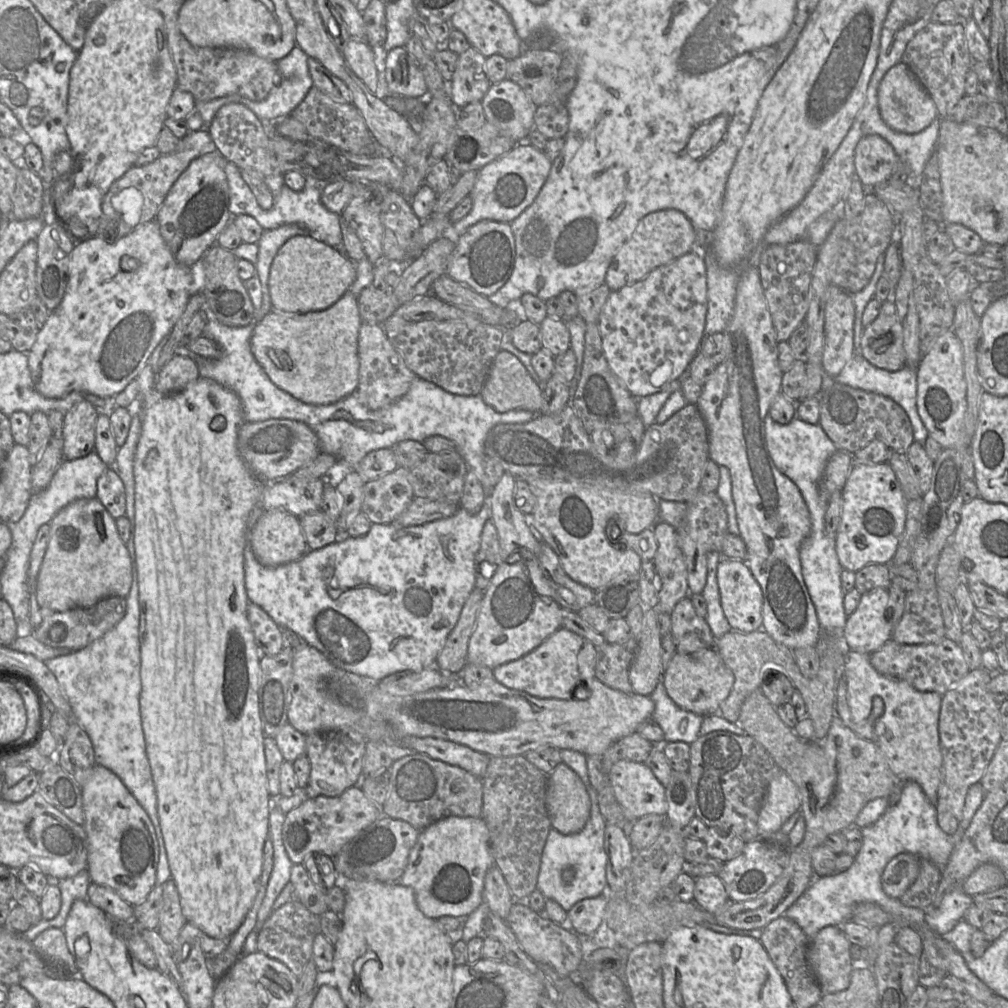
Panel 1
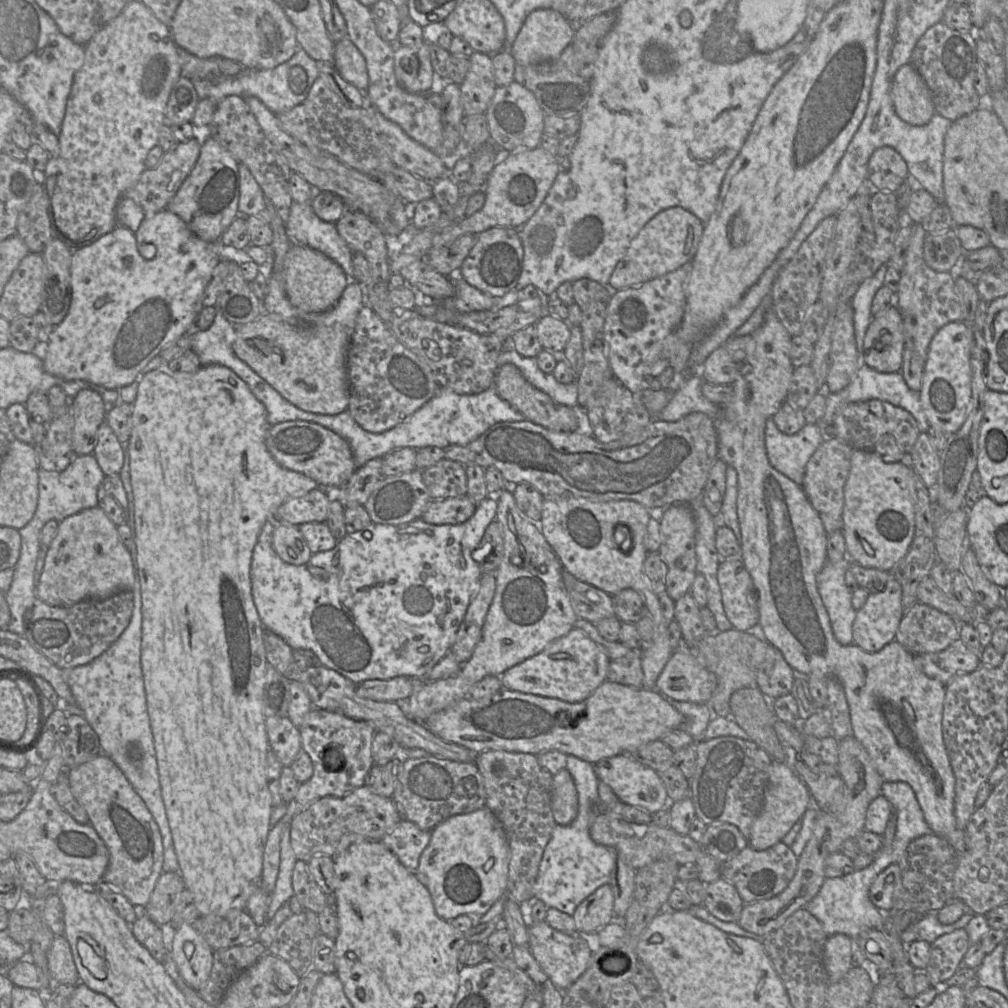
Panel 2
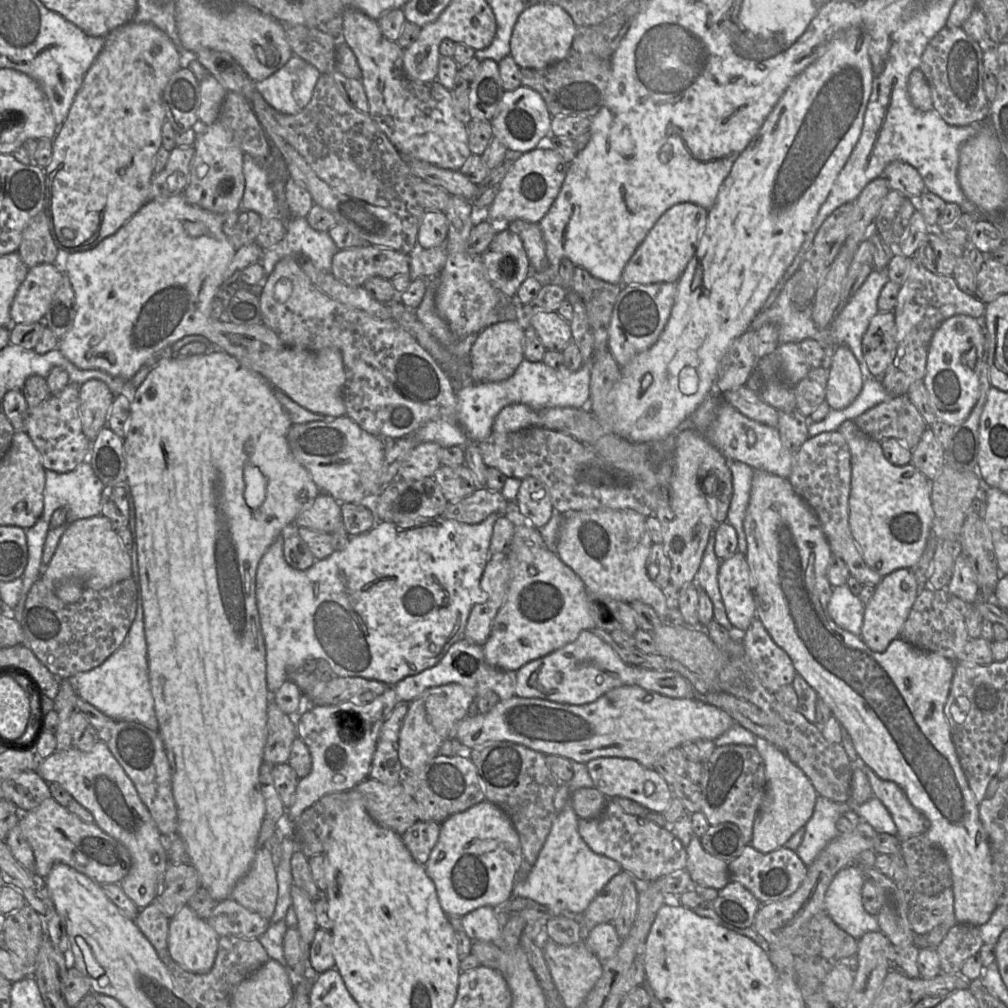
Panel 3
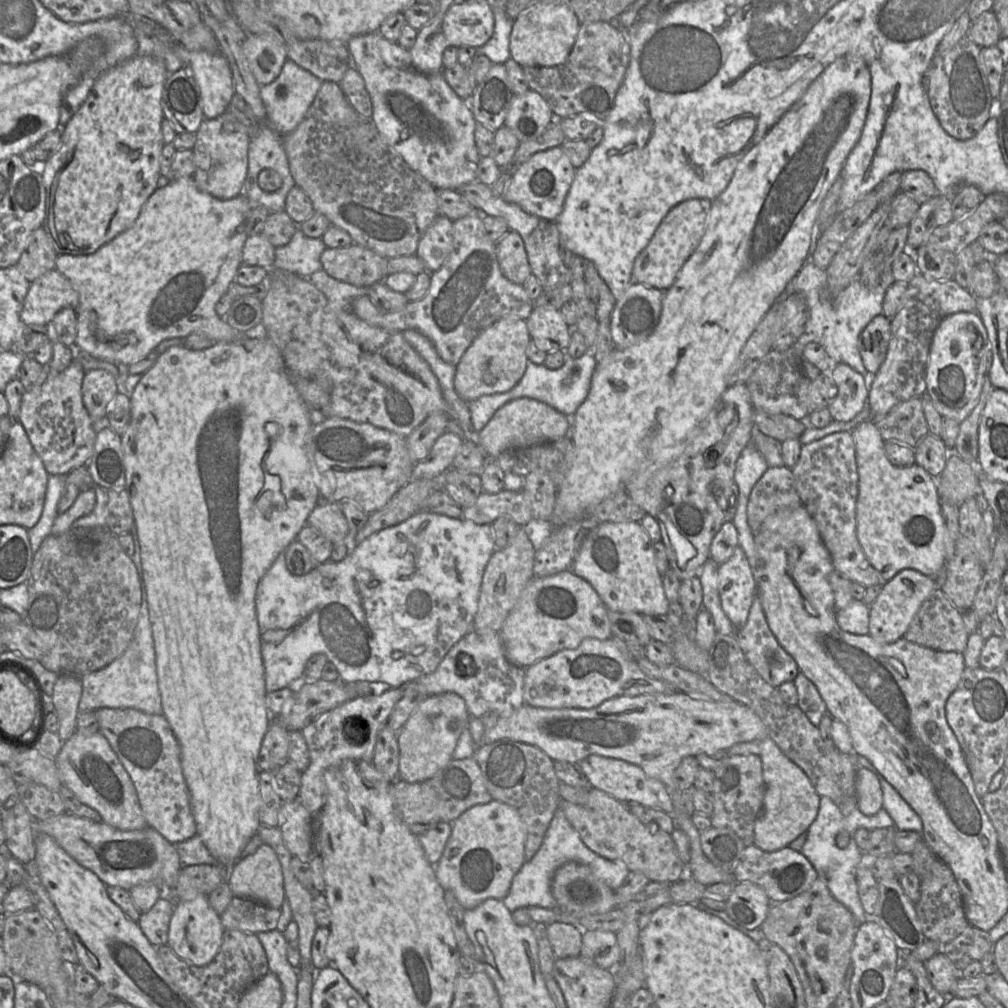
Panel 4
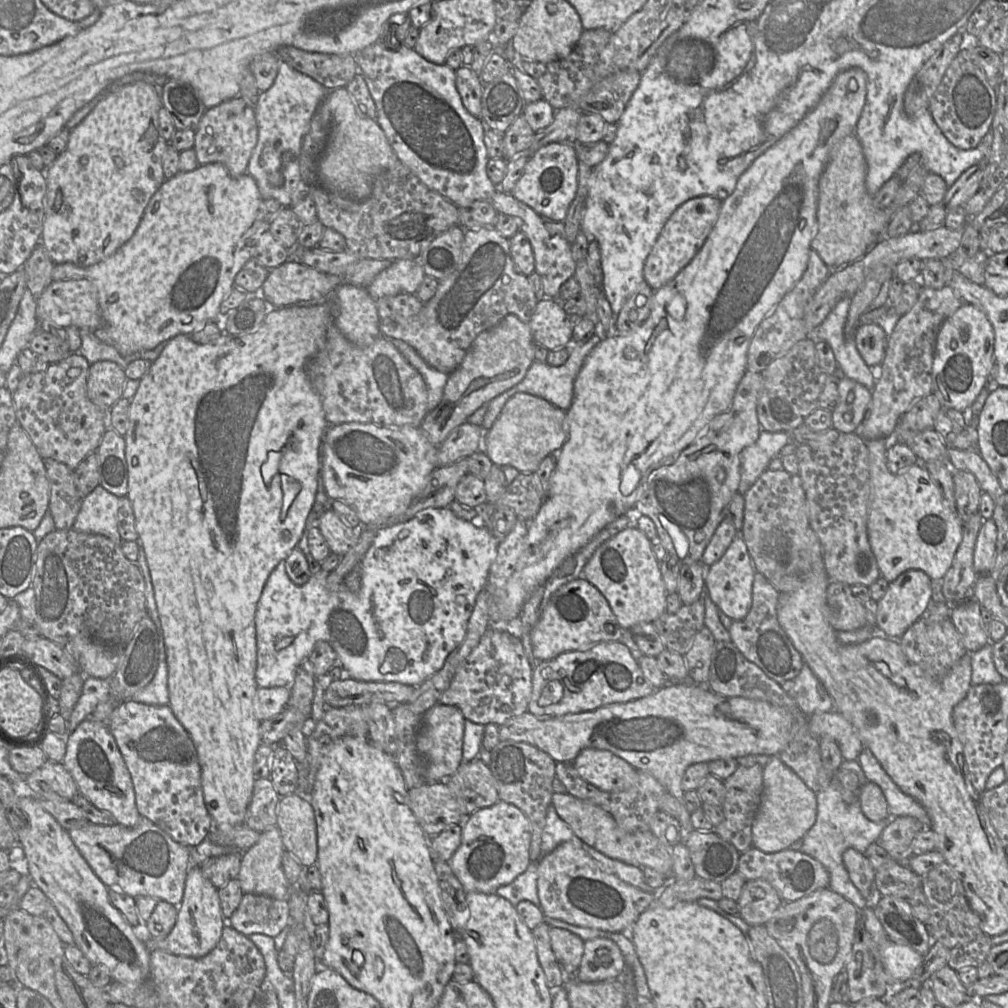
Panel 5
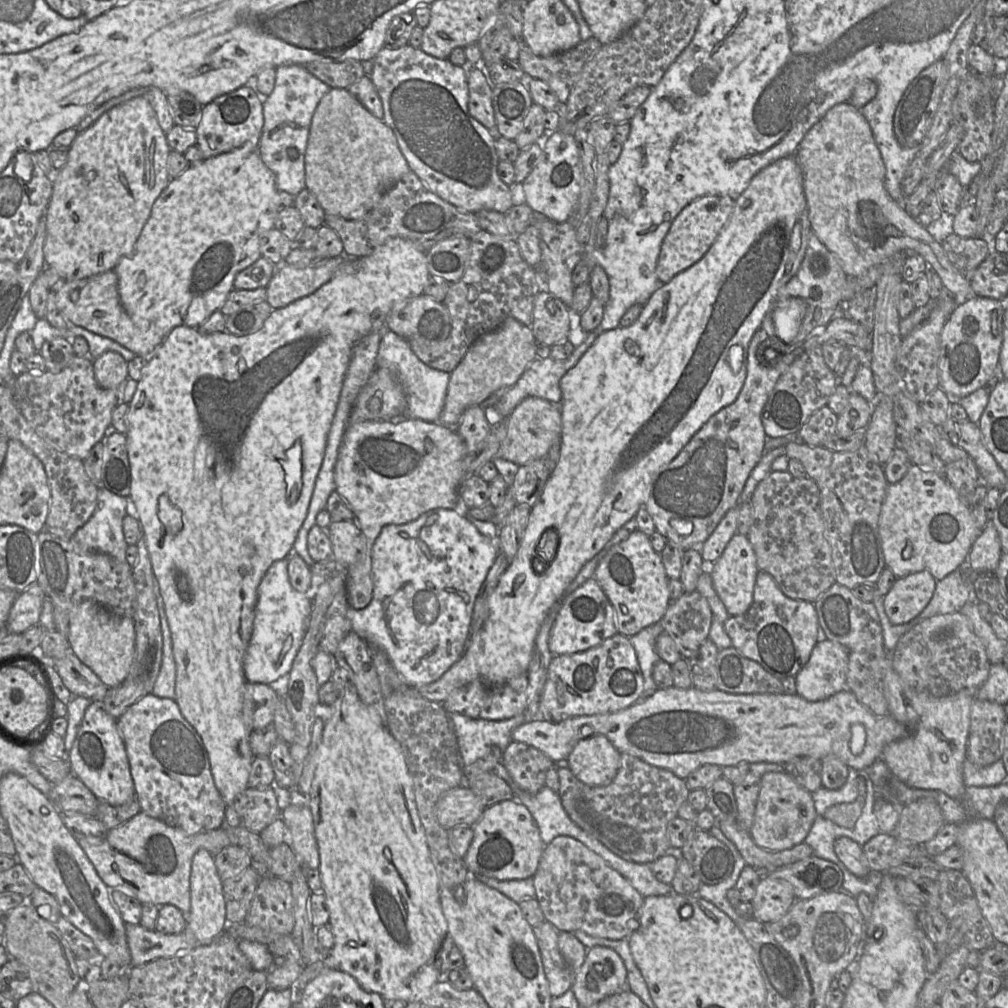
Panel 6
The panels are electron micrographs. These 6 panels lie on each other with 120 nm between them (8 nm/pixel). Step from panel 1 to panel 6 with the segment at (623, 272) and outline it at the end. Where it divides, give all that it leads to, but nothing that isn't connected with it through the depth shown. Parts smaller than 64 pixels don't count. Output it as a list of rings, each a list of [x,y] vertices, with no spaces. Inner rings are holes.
[[[704,195],[689,202],[677,214],[660,246],[656,264],[656,275],[660,284],[669,282],[674,276],[698,262],[711,248],[735,207],[735,200],[727,195]]]

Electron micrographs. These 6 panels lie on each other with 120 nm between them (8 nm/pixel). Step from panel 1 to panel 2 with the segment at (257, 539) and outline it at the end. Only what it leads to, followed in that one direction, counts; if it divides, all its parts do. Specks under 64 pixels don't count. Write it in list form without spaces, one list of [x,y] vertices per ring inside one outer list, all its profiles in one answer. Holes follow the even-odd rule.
[[[286,524],[276,526],[272,545],[276,554],[288,564],[304,565],[312,556],[307,542],[297,526]]]

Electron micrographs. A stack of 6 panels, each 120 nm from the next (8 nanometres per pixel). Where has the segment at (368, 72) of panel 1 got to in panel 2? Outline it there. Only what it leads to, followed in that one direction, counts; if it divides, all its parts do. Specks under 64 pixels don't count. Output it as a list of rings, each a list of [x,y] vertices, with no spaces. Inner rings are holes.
[[[349,38],[335,42],[333,66],[344,80],[365,92],[368,87],[366,61]]]

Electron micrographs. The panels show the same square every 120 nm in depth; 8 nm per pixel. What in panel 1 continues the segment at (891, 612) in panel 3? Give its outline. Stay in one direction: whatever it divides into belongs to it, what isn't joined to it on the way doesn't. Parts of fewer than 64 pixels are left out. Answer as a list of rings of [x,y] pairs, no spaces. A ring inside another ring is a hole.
[[[888,588],[862,593],[855,611],[847,617],[843,631],[848,650],[871,654],[893,638],[893,626],[886,618]]]

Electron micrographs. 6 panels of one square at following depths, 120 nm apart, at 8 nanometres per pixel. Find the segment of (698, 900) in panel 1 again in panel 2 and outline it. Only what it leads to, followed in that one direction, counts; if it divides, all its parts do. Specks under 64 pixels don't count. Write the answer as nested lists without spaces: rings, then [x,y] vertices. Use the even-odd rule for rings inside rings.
[[[721,876],[706,884],[703,905],[722,921],[738,922],[745,904],[735,886]]]

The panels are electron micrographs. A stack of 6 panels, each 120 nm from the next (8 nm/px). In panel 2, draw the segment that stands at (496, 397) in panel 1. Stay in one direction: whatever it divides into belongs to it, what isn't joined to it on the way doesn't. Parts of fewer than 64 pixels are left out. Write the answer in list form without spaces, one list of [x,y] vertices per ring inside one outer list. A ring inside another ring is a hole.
[[[505,364],[499,367],[495,375],[494,386],[503,400],[522,413],[525,419],[533,423],[560,432],[573,432],[579,428],[578,412],[579,409],[583,408],[556,403],[548,394],[532,386],[513,364]]]

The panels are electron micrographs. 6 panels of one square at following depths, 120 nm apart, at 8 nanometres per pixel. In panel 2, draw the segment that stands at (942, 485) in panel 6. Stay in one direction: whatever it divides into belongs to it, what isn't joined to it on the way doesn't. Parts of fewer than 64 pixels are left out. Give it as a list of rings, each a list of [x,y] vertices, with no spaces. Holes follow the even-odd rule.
[[[854,450],[842,513],[850,562],[890,571],[906,555],[913,540],[915,504],[914,469],[908,461],[888,463],[873,450]]]

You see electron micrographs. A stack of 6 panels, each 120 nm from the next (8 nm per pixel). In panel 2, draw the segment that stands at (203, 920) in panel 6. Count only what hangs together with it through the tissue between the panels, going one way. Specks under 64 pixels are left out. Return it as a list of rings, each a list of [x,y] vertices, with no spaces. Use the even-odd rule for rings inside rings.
[[[191,924],[176,928],[169,953],[182,979],[191,988],[198,991],[208,982],[214,951]]]

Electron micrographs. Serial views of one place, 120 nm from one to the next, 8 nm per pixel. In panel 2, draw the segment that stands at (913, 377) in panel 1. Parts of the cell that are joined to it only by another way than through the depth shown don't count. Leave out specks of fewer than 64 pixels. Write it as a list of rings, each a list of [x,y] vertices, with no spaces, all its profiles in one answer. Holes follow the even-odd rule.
[[[863,363],[858,369],[853,381],[843,390],[826,394],[826,410],[825,414],[821,418],[819,424],[823,429],[830,429],[833,424],[835,414],[837,410],[844,404],[850,402],[867,401],[871,399],[879,399],[887,401],[895,406],[901,407],[910,412],[918,422],[918,426],[921,432],[928,432],[930,423],[922,408],[920,400],[920,392],[910,389],[905,382],[901,372],[884,373],[878,372],[865,363]]]

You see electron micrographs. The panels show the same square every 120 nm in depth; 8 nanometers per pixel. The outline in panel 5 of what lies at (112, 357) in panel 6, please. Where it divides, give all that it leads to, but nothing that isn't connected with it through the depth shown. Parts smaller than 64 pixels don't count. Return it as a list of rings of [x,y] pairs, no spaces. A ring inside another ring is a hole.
[[[103,360],[90,365],[87,378],[87,395],[103,411],[122,398],[127,377],[117,363]]]

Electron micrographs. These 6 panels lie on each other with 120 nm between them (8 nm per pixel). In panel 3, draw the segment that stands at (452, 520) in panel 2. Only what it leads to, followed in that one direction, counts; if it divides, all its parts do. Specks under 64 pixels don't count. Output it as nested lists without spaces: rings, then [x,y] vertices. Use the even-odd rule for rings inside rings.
[[[486,487],[477,488],[471,495],[448,503],[441,517],[449,520],[458,521],[465,524],[478,524],[484,521],[490,514],[507,514],[515,512],[515,503],[507,501],[501,492],[492,492]]]

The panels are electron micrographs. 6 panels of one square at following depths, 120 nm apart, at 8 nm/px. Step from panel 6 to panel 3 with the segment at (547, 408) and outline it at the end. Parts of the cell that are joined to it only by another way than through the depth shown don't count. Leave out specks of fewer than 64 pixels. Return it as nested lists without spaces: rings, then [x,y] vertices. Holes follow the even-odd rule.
[[[511,404],[497,414],[492,431],[510,433],[533,426],[542,427],[539,412],[525,404]]]

